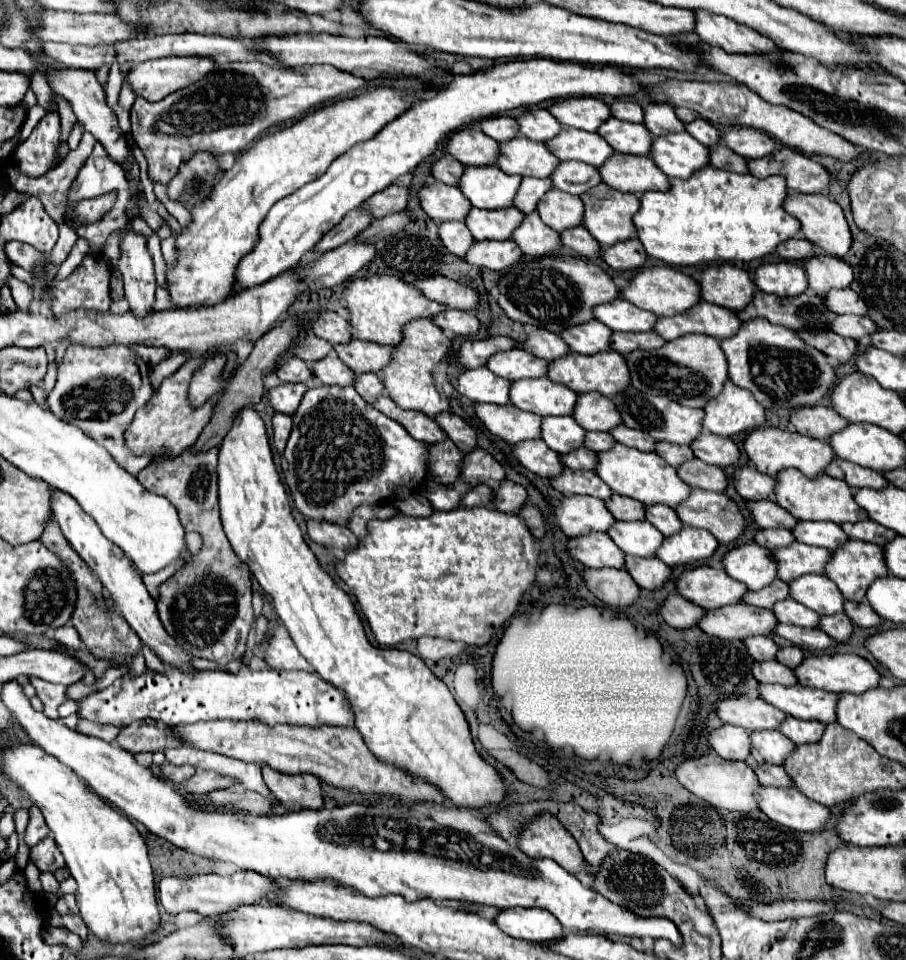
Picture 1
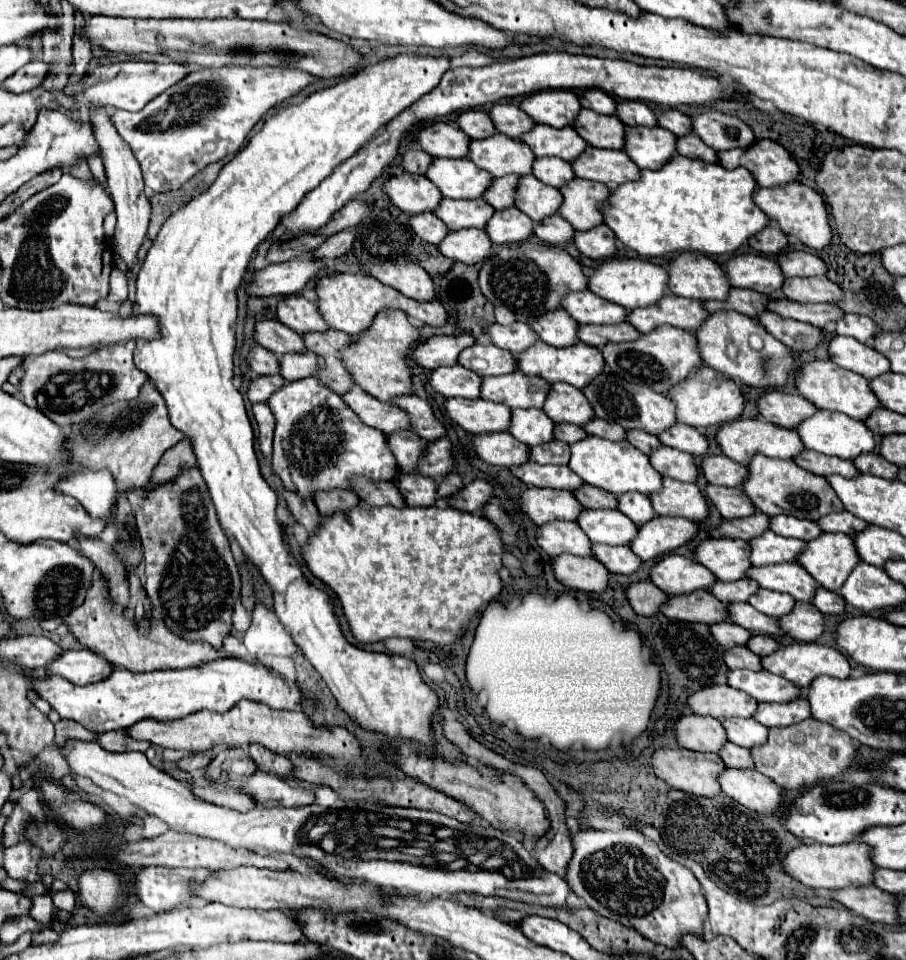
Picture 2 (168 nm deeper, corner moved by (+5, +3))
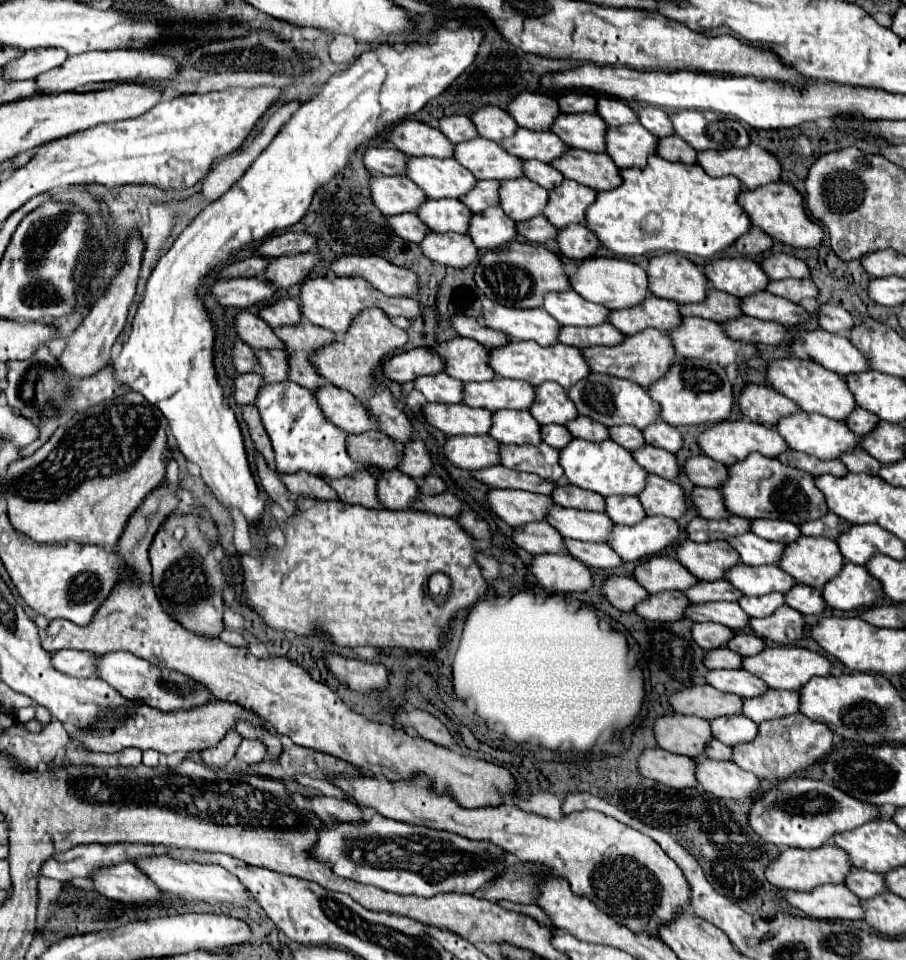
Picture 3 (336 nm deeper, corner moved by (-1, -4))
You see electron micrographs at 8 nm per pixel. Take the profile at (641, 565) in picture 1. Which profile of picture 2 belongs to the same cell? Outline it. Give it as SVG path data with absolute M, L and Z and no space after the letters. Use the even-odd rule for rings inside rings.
M592 543L590 549L592 549L592 557L598 559L612 573L630 575L640 567L640 559L636 559L636 555L632 555L632 551L626 545L614 547L604 543Z

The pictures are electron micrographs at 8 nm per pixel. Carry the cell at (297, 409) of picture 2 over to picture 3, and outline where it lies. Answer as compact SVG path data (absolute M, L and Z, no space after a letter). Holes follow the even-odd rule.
M288 380L278 384L264 384L254 404L260 410L266 432L272 440L278 474L296 474L304 470L308 474L334 480L354 472L370 472L376 478L382 478L382 468L360 464L354 458L350 458L346 450L348 434L344 430L338 430L338 426L332 426L332 422L322 414L318 400L314 398L314 392L306 390L304 386L296 386L296 382Z

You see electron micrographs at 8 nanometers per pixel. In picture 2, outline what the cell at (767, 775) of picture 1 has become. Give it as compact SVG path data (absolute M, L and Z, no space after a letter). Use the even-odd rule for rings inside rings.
M726 743L720 751L718 751L720 759L724 761L726 767L752 767L752 755L750 749L738 747L734 743Z

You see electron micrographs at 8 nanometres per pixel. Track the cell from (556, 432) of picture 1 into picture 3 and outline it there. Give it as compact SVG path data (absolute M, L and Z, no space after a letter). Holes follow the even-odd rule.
M498 410L494 412L494 422L490 436L502 444L542 444L542 426L534 422L528 410Z

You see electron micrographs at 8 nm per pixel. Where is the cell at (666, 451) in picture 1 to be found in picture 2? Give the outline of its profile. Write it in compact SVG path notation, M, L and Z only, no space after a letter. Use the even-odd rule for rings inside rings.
M628 429L626 431L626 441L630 443L630 445L634 445L636 449L640 449L642 453L650 453L650 451L654 451L654 447L656 445L662 445L658 439L656 439L656 435L648 435L648 433L644 433L644 431L640 431L640 429Z

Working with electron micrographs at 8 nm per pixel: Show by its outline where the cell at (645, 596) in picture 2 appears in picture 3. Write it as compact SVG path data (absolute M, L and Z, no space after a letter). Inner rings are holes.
M618 576L606 580L602 594L610 600L612 606L616 606L622 612L634 612L636 604L644 602L650 596L646 590L642 590L642 586L638 586L638 582L634 582L634 578Z

